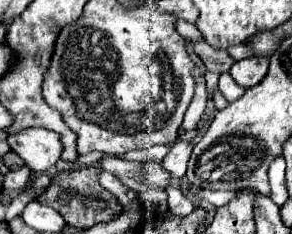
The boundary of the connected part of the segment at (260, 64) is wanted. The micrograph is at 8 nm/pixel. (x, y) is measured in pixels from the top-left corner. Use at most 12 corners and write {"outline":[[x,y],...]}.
{"outline":[[241,59],[231,77],[245,89],[267,75],[269,59]]}

